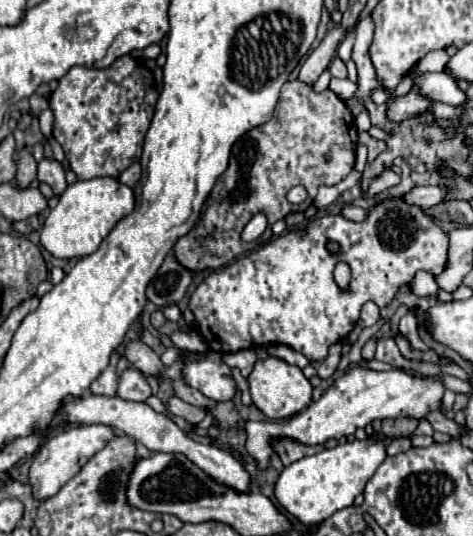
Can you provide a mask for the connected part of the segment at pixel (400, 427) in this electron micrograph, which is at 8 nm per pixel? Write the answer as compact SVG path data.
M402 417L402 419L394 419L394 421L384 421L382 423L382 433L390 439L400 439L400 437L410 437L418 427L416 419L410 417Z

